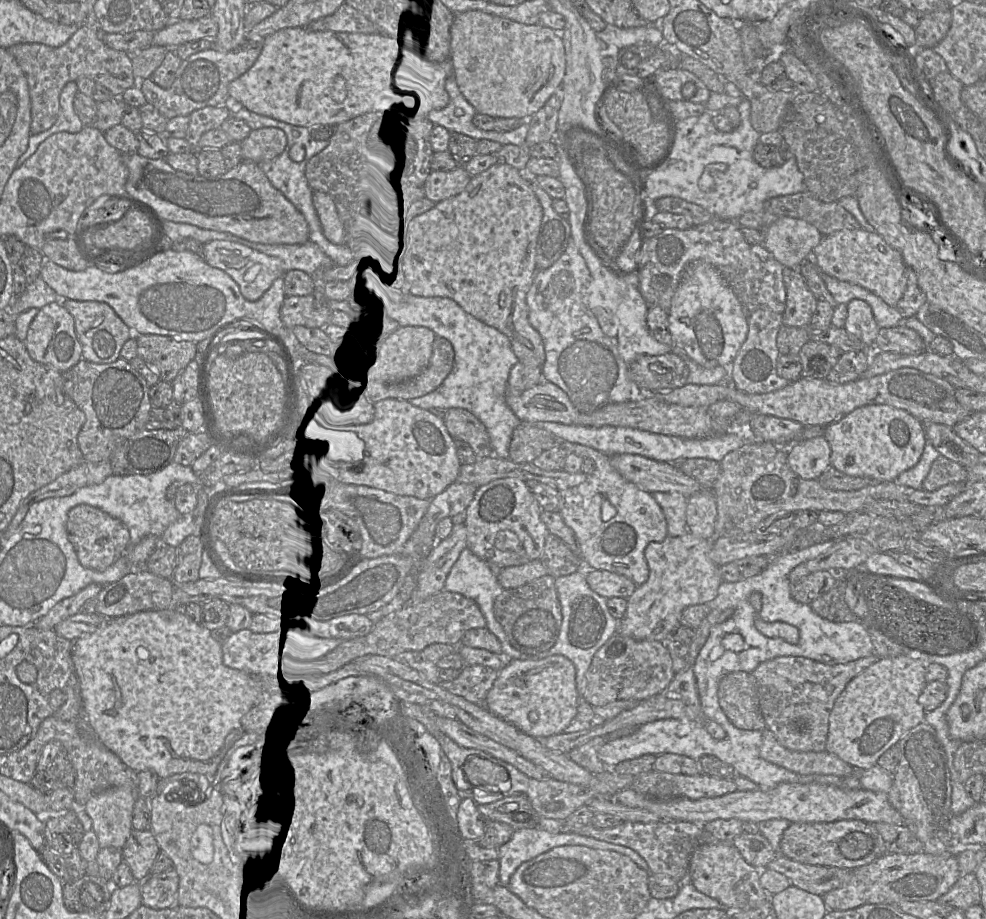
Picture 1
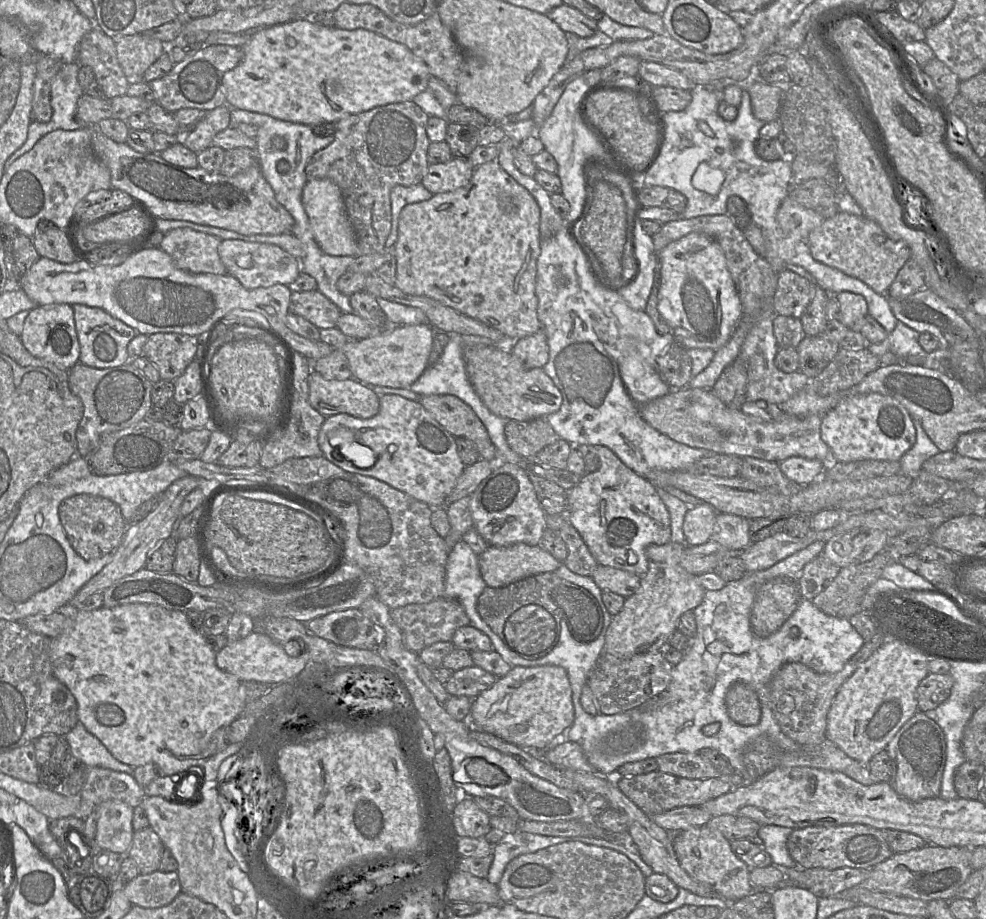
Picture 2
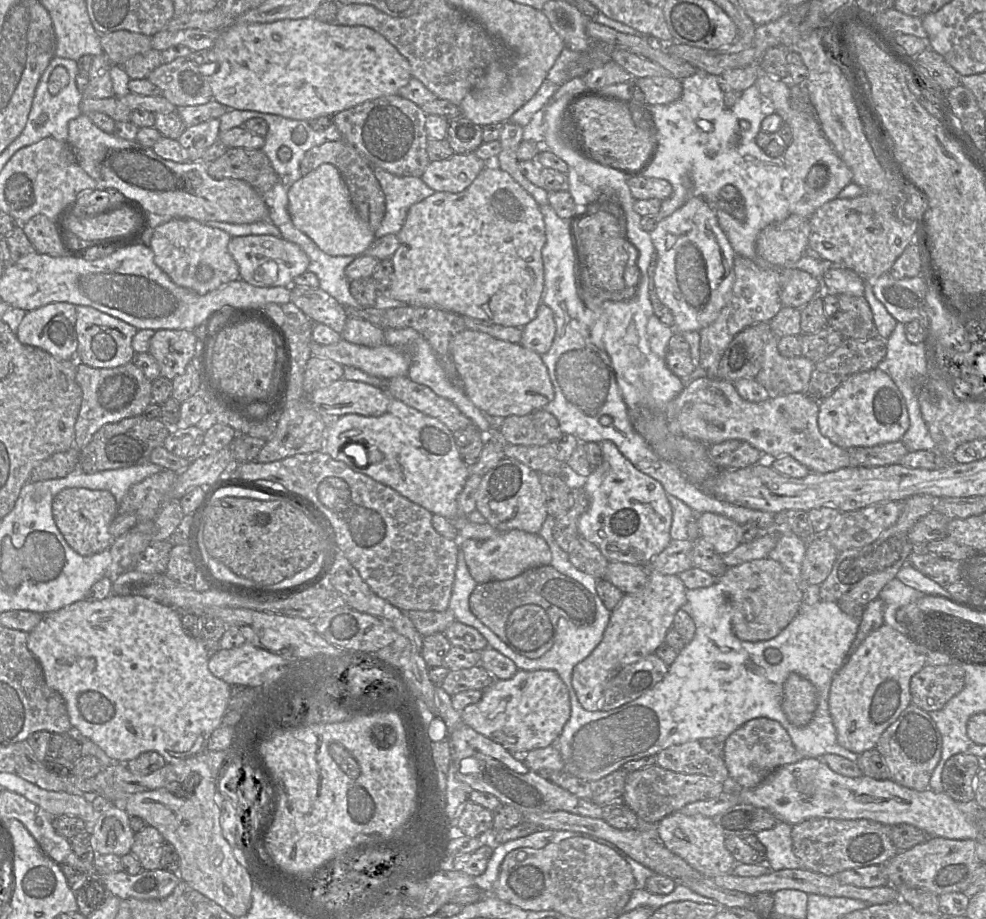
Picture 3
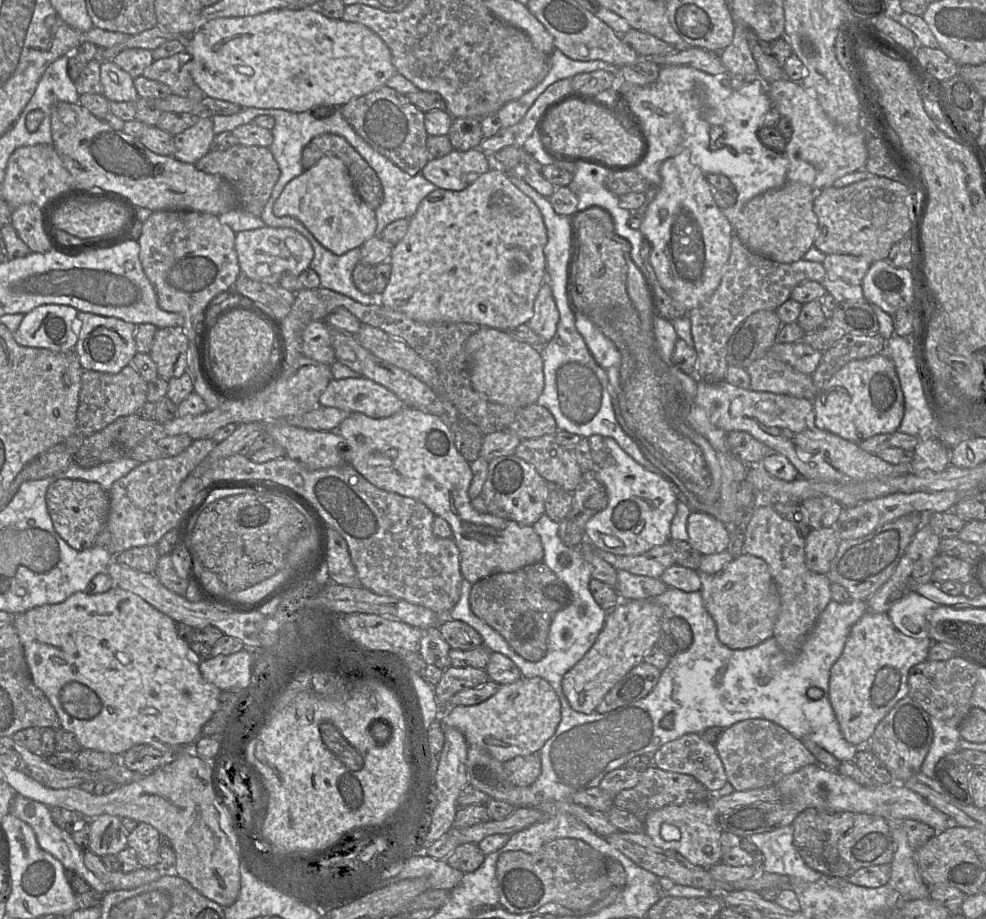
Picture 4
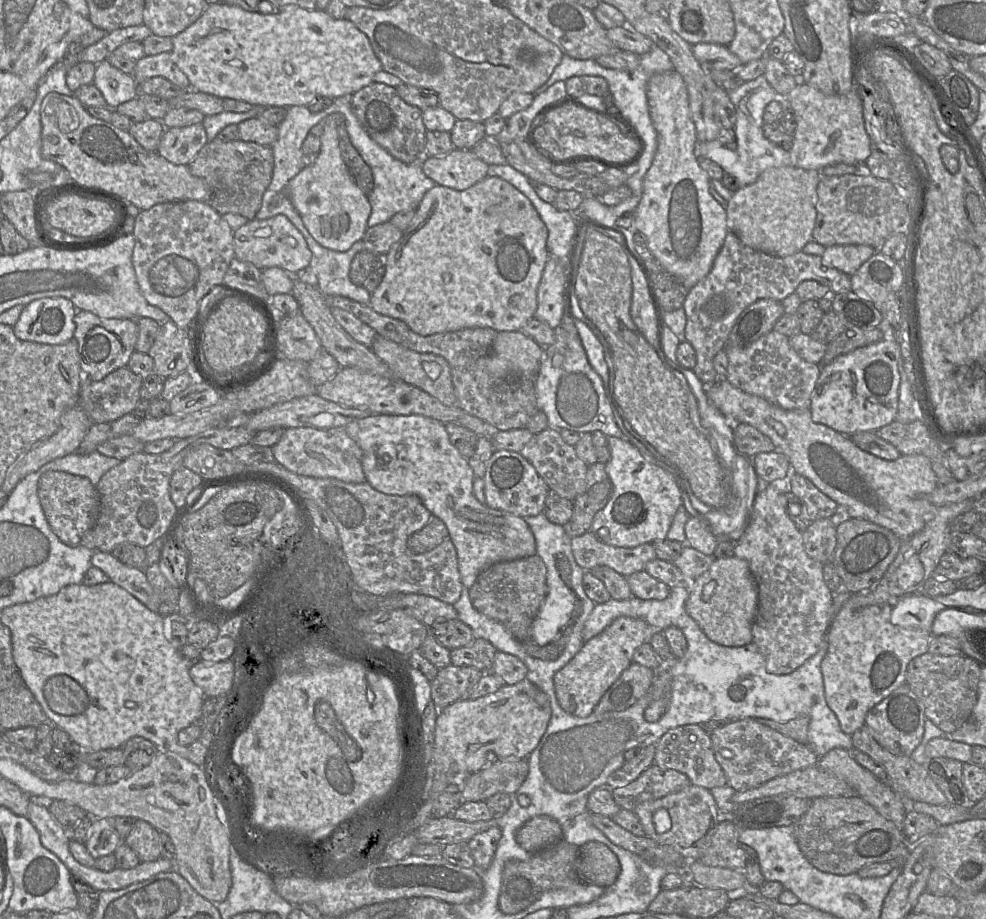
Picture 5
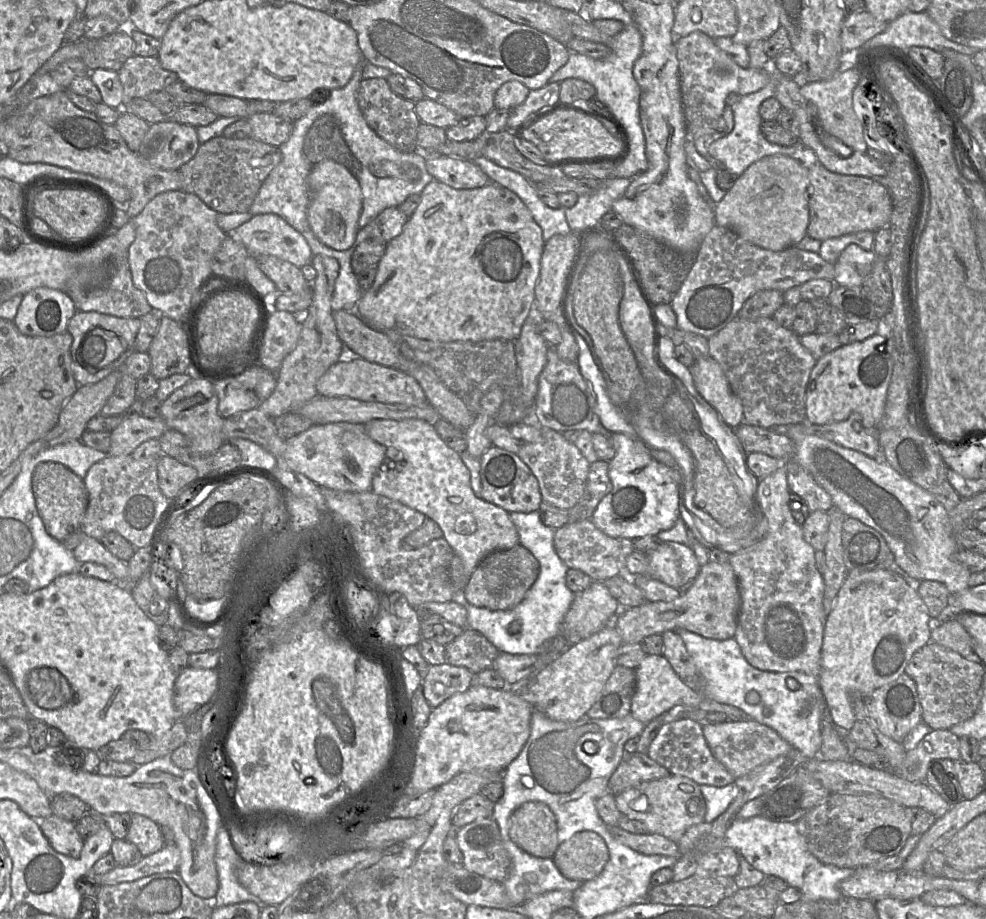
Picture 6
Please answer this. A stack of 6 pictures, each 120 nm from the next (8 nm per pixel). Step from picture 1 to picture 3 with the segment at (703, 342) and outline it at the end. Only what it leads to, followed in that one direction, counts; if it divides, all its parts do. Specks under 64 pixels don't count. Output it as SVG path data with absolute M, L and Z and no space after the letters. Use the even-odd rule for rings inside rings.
M691 197L649 232L655 248L655 288L661 302L672 312L677 333L699 332L711 324L731 300L735 252L718 223L715 209L700 197Z

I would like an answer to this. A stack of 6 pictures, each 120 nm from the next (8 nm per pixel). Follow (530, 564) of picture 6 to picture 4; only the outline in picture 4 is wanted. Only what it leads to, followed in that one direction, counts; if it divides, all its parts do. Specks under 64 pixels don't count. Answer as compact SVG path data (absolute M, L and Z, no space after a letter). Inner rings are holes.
M544 562L483 578L472 584L469 596L472 612L530 662L539 662L545 657L551 622L555 614L571 602L569 587Z

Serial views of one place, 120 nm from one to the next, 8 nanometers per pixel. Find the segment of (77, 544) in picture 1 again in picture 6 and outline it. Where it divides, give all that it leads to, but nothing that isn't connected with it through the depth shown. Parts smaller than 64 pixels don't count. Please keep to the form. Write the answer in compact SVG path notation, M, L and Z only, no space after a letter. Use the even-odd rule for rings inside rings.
M41 462L32 475L32 490L36 507L48 534L59 542L79 531L88 506L88 493L83 479L58 462Z

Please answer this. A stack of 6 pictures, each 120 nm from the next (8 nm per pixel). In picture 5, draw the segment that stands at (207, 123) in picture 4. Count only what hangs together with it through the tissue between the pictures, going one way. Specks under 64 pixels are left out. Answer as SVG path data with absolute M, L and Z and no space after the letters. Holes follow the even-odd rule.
M202 123L166 128L157 153L176 165L188 165L208 142Z

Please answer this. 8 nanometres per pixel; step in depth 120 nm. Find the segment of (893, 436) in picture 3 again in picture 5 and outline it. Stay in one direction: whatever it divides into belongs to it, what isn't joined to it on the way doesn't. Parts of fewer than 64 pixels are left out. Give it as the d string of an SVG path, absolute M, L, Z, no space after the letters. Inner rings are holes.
M881 340L822 366L811 397L812 420L845 436L862 431L875 432L893 422L898 408L900 359L899 344L895 340Z

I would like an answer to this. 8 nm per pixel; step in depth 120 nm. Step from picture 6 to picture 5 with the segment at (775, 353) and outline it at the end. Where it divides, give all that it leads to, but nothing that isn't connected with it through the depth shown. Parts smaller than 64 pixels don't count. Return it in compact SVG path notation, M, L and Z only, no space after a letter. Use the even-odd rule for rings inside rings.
M775 329L746 348L725 347L728 357L726 380L740 390L762 397L786 410L810 409L811 397L819 378L821 366L803 360L791 347L790 338Z

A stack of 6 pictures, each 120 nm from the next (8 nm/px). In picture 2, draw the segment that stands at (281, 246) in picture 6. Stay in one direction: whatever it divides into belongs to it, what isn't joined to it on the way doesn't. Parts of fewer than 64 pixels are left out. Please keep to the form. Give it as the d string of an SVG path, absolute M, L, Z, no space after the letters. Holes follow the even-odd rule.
M222 240L218 254L227 274L238 279L247 289L267 288L276 284L289 285L301 273L300 260L277 245L246 242L242 240Z

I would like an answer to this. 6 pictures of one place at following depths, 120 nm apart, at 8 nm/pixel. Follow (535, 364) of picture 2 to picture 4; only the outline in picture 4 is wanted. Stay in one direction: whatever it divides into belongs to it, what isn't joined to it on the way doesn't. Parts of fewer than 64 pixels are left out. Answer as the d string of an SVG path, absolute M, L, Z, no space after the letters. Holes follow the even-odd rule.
M545 280L535 299L534 315L527 324L539 336L542 343L546 344L556 333L559 317L550 284Z

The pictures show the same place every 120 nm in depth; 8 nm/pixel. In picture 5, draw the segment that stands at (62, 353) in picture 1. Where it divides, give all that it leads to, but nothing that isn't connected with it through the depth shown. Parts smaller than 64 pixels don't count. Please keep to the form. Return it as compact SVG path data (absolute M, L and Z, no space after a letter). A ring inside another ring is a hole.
M64 297L36 299L24 306L12 328L20 340L63 344L73 338L76 312L73 303Z

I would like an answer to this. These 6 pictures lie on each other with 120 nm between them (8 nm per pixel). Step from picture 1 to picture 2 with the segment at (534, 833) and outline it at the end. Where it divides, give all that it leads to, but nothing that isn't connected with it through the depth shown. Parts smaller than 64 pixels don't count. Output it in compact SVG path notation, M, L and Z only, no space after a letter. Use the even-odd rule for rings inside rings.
M516 831L506 835L500 842L493 845L492 853L494 858L486 878L490 883L497 885L507 864L515 857L521 854L535 853L549 846L571 841L609 849L612 849L613 846L612 842L592 837L553 837Z

